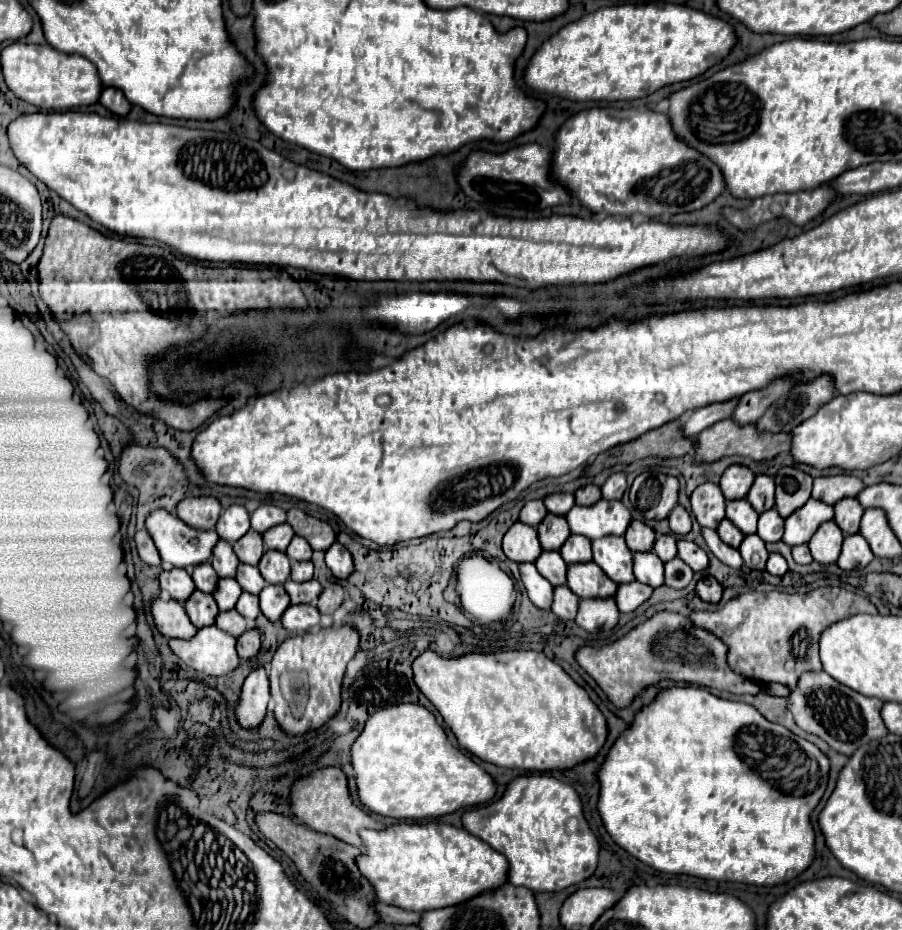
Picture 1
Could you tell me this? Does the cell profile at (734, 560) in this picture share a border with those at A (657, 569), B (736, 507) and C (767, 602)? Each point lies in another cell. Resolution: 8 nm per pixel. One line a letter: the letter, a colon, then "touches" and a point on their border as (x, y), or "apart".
A: apart
B: apart
C: apart

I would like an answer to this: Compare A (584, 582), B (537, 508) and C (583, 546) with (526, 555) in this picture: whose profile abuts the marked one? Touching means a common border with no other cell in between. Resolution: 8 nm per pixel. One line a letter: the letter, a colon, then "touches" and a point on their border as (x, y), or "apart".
A: apart
B: touches (527, 523)
C: apart

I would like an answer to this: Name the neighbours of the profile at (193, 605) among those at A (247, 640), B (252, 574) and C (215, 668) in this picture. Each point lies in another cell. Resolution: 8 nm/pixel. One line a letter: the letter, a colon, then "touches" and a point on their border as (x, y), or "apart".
A: apart
B: apart
C: touches (205, 625)

